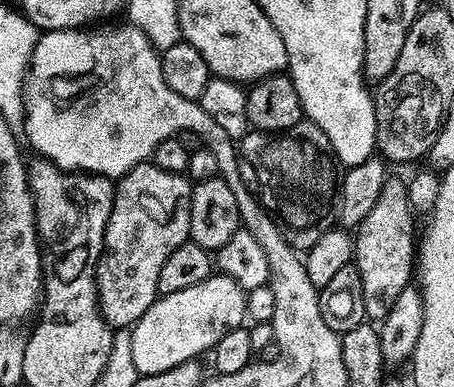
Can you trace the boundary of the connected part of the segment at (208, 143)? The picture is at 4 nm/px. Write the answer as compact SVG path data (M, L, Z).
M129 24L110 26L107 30L98 29L102 28L47 30L38 39L36 48L30 57L30 69L26 72L26 81L22 87L24 127L26 126L26 134L30 137L31 144L38 149L37 153L57 162L63 168L73 168L79 172L102 174L105 178L117 180L122 175L127 174L134 166L138 166L142 162L147 161L153 155L156 144L160 144L160 140L168 140L169 138L175 137L170 132L170 126L181 126L182 129L191 129L192 132L196 132L200 136L203 147L216 155L219 175L226 181L228 188L238 186L238 181L240 180L240 150L236 145L235 139L230 138L228 132L224 132L224 128L220 128L220 124L216 124L216 120L212 120L212 116L208 116L208 112L204 112L201 101L185 98L184 96L180 96L180 92L172 92L172 88L168 88L168 84L164 80L159 51L150 45L148 36L144 36L144 32L140 32L140 28Z

